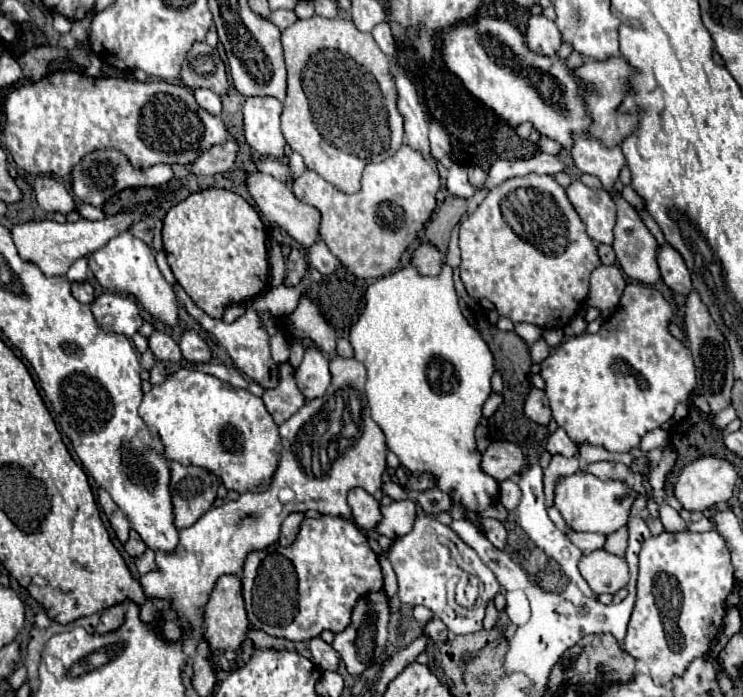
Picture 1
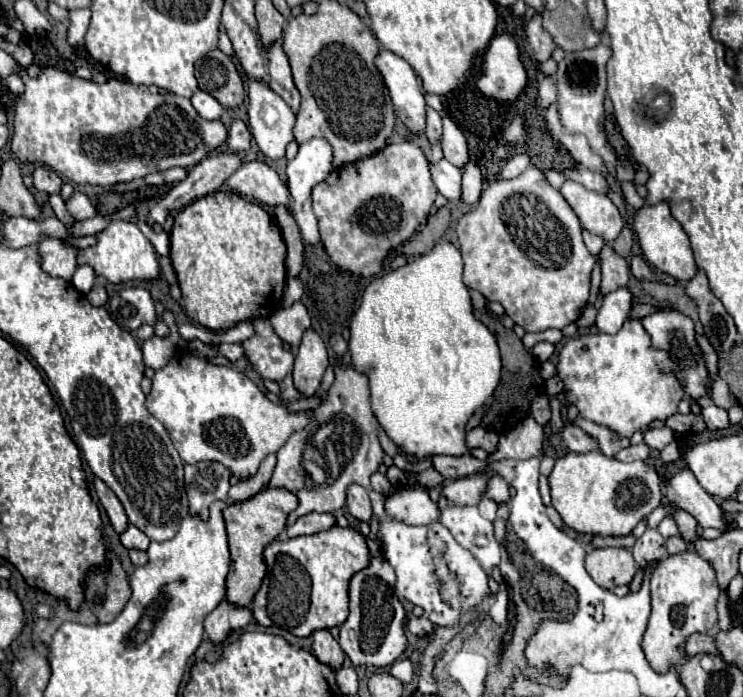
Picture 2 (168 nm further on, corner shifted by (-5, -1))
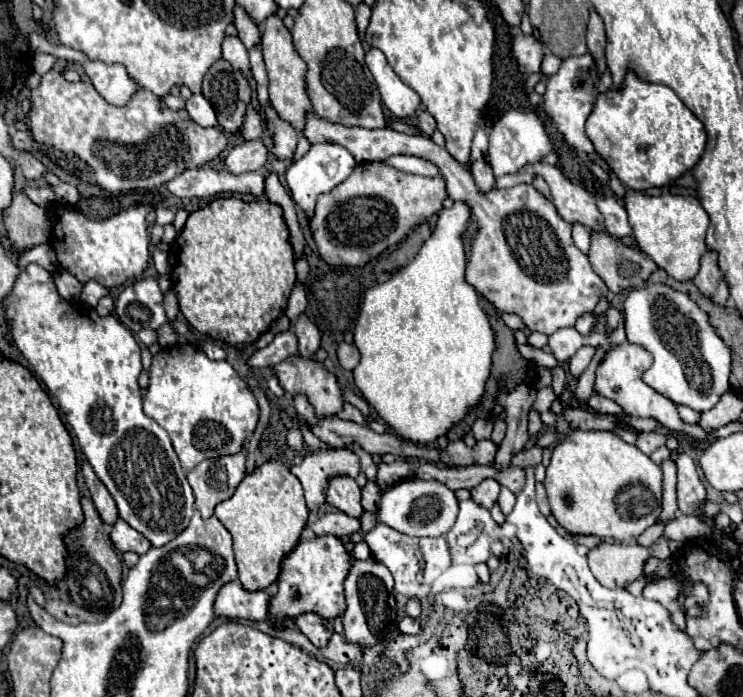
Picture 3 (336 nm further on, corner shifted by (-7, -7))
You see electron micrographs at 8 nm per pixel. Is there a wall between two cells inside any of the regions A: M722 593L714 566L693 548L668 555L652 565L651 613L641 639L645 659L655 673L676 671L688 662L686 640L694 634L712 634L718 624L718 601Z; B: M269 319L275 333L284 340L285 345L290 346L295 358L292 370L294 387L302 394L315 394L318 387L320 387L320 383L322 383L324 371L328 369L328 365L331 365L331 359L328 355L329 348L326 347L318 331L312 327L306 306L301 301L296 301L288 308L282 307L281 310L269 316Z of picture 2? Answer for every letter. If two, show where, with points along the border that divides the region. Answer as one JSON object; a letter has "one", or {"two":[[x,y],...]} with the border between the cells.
{"A":"one","B":{"two":[[311,327],[302,335],[294,357]]}}

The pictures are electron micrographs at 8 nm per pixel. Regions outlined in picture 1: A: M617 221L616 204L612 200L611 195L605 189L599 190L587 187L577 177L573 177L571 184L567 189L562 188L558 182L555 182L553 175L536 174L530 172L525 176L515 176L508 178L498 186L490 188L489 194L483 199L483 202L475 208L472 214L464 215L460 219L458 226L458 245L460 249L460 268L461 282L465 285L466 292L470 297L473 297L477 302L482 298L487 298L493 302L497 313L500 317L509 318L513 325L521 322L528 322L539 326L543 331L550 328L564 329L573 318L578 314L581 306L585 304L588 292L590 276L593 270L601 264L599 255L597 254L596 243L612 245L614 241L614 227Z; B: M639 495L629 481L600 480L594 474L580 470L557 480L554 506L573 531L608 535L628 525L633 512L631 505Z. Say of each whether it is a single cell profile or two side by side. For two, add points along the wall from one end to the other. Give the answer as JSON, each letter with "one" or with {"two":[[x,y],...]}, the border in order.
{"A":{"two":[[566,189],[565,193],[568,201],[584,225],[586,233],[596,242]]},"B":"one"}

